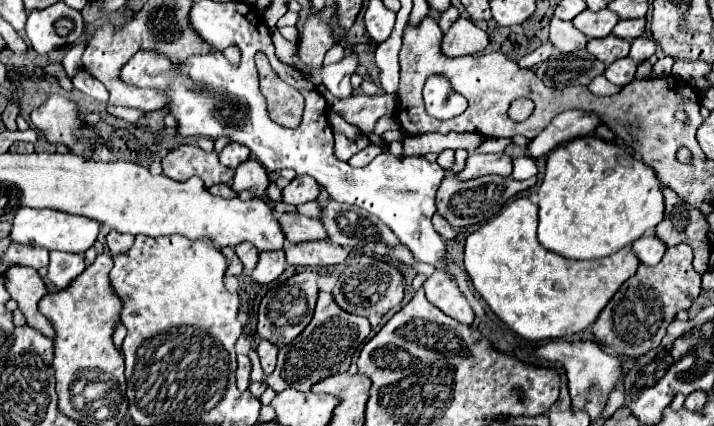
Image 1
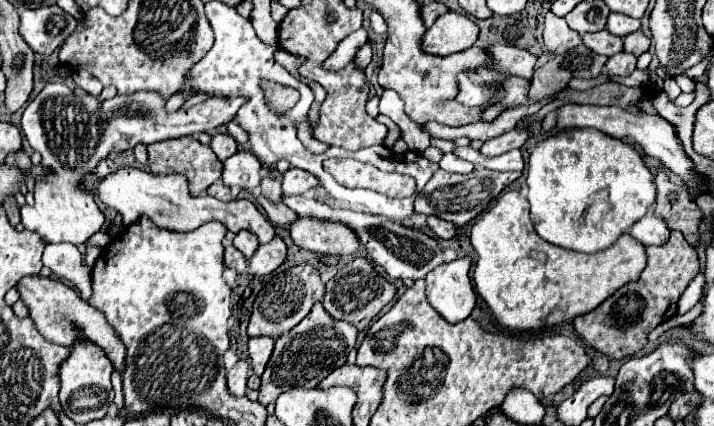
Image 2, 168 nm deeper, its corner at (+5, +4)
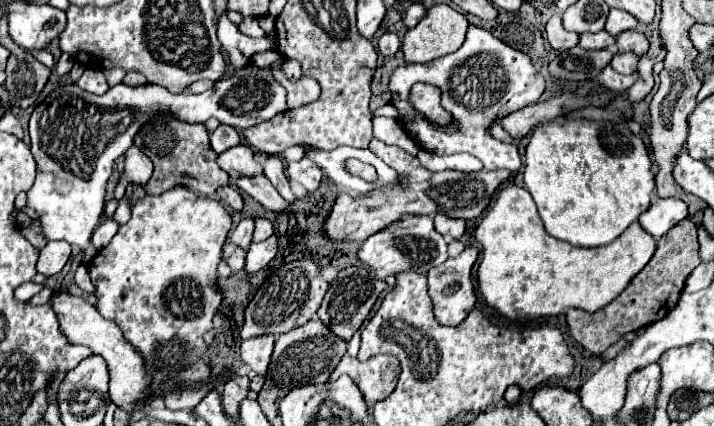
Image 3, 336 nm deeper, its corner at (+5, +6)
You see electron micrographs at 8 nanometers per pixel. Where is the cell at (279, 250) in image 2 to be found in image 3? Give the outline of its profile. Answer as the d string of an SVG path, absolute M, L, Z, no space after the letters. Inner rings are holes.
M273 234L265 242L251 244L247 250L247 262L245 262L245 272L259 272L263 270L277 254L277 236Z

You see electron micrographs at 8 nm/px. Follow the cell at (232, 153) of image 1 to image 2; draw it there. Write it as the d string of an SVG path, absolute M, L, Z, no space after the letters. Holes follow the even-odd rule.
M215 134L211 138L211 148L215 152L215 156L223 162L227 160L231 154L237 152L237 142L229 136L229 134Z

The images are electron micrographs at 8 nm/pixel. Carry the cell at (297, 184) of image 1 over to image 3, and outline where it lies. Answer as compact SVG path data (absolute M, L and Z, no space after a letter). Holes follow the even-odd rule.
M303 158L303 160L299 160L299 162L287 164L285 172L287 172L287 178L289 178L291 182L303 184L307 192L313 192L315 188L319 188L321 174L323 174L323 172L319 170L319 166L315 166L309 158Z

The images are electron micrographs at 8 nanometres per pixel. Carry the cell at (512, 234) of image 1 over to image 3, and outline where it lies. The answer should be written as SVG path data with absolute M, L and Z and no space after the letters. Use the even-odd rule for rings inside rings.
M507 186L497 194L493 208L475 228L475 238L483 246L483 260L477 270L479 294L493 310L515 322L559 316L569 308L581 308L587 312L601 310L629 286L635 274L647 266L655 252L655 238L651 238L651 234L647 234L637 222L633 222L615 242L595 250L575 248L563 240L557 240L545 232L531 194L521 186Z

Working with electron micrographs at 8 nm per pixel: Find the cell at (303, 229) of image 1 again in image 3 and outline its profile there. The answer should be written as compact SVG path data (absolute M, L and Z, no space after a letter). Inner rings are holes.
M261 174L261 176L255 176L255 178L239 178L235 182L235 186L243 192L247 192L249 196L253 196L263 208L271 210L271 212L285 212L289 208L289 204L277 194L277 190L271 186L271 182L267 182L267 178Z

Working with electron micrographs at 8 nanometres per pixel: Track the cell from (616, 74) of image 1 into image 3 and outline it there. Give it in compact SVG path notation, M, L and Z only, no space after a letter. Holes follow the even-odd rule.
M627 52L627 54L615 54L611 60L611 66L619 72L619 74L633 74L637 70L637 56Z

